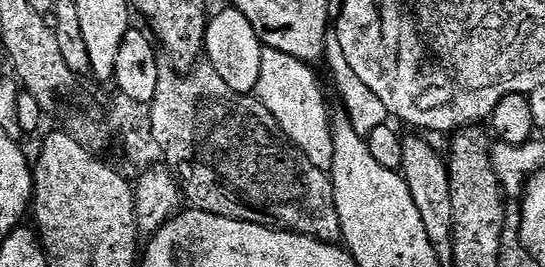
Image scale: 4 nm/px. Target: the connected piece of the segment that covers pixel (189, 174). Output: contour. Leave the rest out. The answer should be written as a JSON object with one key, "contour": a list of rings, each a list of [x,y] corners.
{"contour":[[[199,62],[193,71],[186,74],[179,73],[173,69],[159,70],[156,97],[149,103],[149,107],[151,109],[153,136],[162,146],[165,166],[174,172],[181,186],[185,202],[191,208],[207,211],[220,217],[235,219],[236,221],[255,223],[261,227],[272,227],[276,231],[291,231],[297,235],[307,235],[325,243],[338,243],[341,240],[340,213],[336,213],[334,186],[330,183],[329,174],[321,171],[316,165],[312,165],[312,161],[308,161],[308,157],[304,157],[302,150],[299,147],[295,147],[287,139],[285,133],[280,129],[276,117],[272,117],[272,113],[268,113],[266,106],[257,97],[254,95],[241,95],[232,89],[228,89],[228,84],[224,81],[224,77],[220,77],[220,73],[216,73],[216,69],[210,62]]]}

